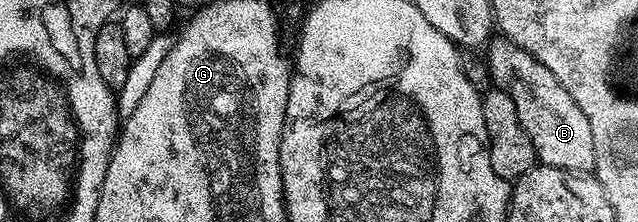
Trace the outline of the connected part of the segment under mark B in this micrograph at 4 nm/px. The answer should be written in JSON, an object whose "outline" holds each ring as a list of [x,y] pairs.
{"outline":[[[504,37],[490,38],[487,44],[487,66],[492,86],[507,93],[515,101],[515,113],[519,113],[519,125],[531,137],[531,145],[537,154],[538,164],[555,169],[593,171],[595,141],[591,141],[591,125],[583,117],[583,109],[571,101],[571,93],[555,81],[555,73],[547,69],[531,53],[519,49]]]}

